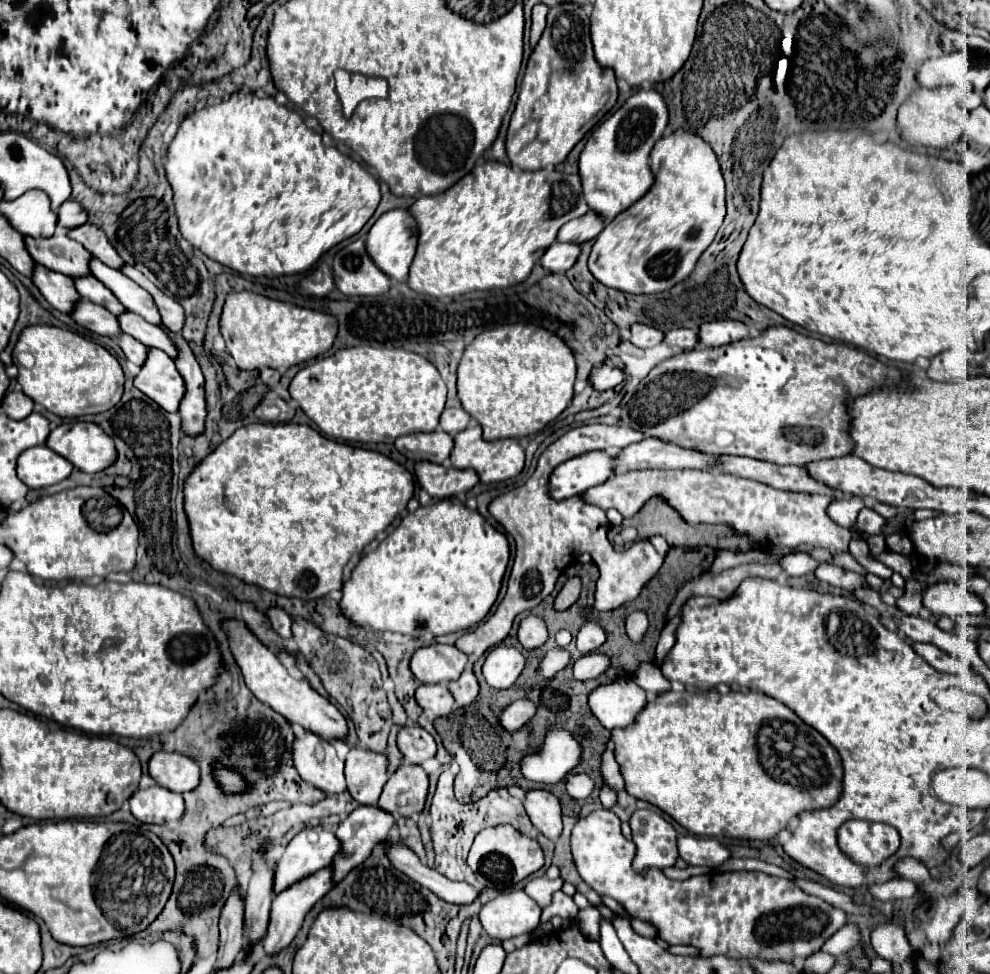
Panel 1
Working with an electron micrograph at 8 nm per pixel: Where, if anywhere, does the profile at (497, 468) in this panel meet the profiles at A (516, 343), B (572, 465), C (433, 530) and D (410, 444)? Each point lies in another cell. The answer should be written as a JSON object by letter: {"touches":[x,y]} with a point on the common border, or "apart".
{"A":{"touches":[494,439]},"B":"apart","C":"apart","D":{"touches":[452,449]}}

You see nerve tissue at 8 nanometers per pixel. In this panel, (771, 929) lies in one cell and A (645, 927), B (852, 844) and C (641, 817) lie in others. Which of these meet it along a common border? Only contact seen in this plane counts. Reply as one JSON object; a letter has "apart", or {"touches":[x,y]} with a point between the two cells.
{"A":{"touches":[648,921]},"B":"apart","C":{"touches":[632,862]}}

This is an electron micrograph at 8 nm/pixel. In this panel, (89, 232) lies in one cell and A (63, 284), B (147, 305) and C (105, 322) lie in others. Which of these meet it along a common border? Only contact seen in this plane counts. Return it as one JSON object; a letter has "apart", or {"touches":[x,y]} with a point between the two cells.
{"A":"apart","B":{"touches":[107,264]},"C":"apart"}

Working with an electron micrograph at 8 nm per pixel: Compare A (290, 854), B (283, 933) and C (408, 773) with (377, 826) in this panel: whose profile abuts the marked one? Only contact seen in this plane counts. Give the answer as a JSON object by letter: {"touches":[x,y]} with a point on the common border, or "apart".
{"A":{"touches":[337,850]},"B":{"touches":[332,875]},"C":{"touches":[386,811]}}

